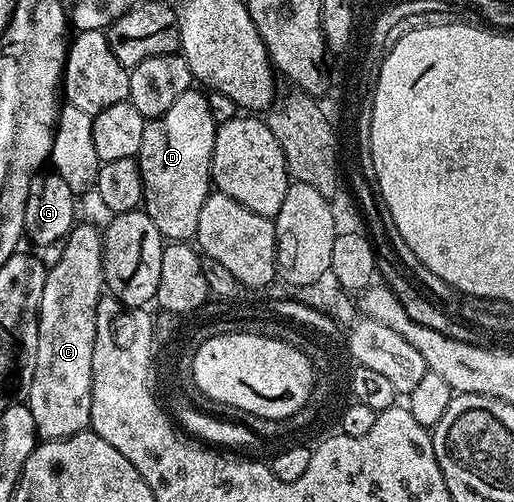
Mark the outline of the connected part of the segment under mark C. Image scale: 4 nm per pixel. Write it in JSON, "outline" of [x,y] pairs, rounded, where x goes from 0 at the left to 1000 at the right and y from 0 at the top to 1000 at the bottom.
{"outline":[[[148,446],[126,474],[119,516],[91,538],[88,580],[80,580],[72,651],[72,731],[49,793],[64,827],[68,861],[82,876],[109,878],[163,861],[177,843],[181,787],[181,683],[189,667],[189,604],[204,590],[200,556],[200,466],[195,450]]]}

